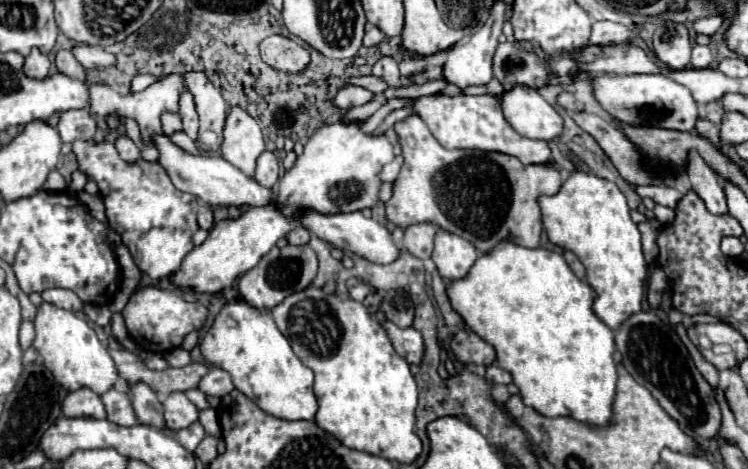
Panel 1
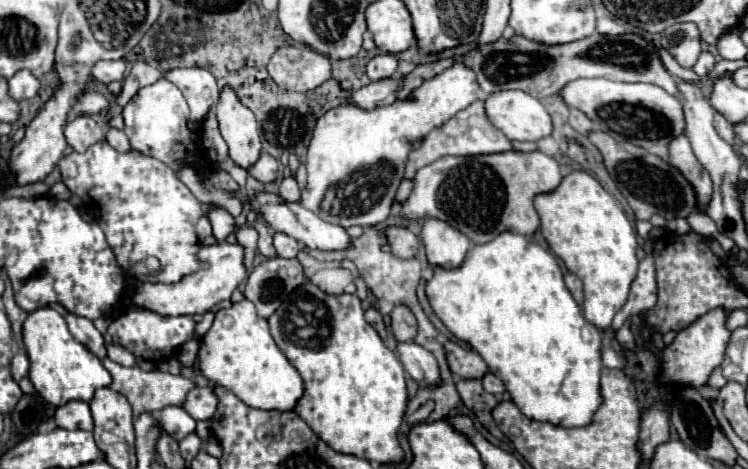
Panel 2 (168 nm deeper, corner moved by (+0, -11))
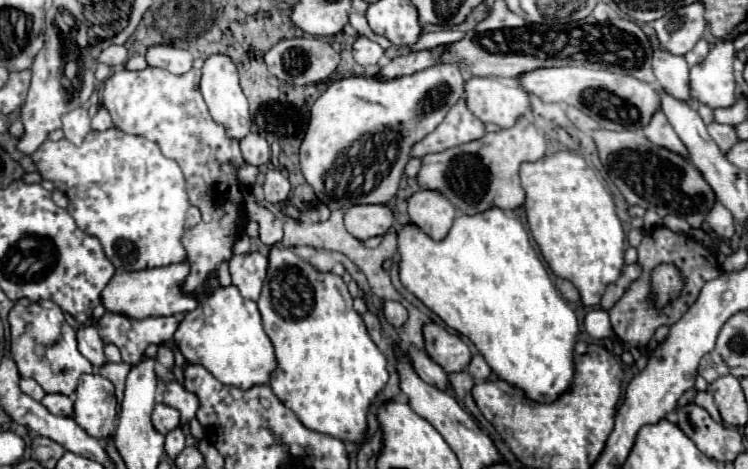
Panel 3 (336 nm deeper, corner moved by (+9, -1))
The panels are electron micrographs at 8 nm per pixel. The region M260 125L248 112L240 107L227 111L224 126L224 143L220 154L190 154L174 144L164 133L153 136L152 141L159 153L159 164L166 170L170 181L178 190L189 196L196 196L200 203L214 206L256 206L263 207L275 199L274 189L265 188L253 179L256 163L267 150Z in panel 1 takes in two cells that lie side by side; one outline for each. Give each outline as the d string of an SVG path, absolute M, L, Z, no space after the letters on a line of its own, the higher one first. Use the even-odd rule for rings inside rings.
M240 107L229 109L224 126L221 158L233 164L247 177L255 176L257 160L267 150L262 134L260 125L248 112Z
M164 133L156 134L152 141L158 149L159 164L166 170L172 184L189 196L196 196L202 204L210 207L263 207L275 199L274 189L265 188L253 177L247 177L233 164L221 158L220 154L190 154L174 144L174 141Z

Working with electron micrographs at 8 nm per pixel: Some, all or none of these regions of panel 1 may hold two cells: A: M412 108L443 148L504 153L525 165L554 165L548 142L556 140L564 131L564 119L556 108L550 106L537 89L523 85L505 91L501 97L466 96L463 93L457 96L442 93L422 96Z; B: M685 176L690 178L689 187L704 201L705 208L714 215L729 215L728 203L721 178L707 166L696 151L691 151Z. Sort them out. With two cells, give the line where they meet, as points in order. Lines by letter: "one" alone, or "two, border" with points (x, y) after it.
A: two, border (501, 97), (500, 106), (503, 116), (520, 134), (547, 142)
B: one

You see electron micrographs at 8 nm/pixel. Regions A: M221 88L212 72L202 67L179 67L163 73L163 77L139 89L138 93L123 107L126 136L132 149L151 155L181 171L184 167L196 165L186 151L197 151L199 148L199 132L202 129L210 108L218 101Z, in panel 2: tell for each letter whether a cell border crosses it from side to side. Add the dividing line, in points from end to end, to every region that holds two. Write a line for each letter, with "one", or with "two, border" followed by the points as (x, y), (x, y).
A: two, border (163, 77), (169, 80), (181, 92), (190, 116), (200, 124)

